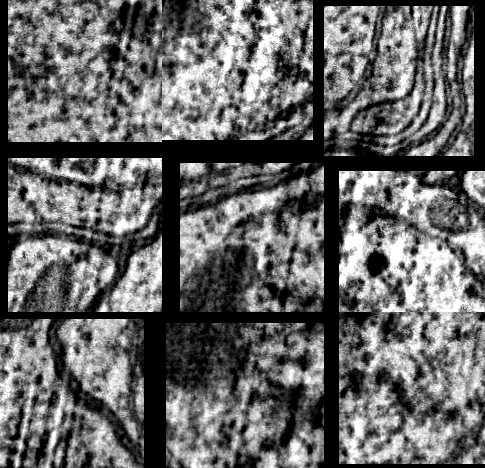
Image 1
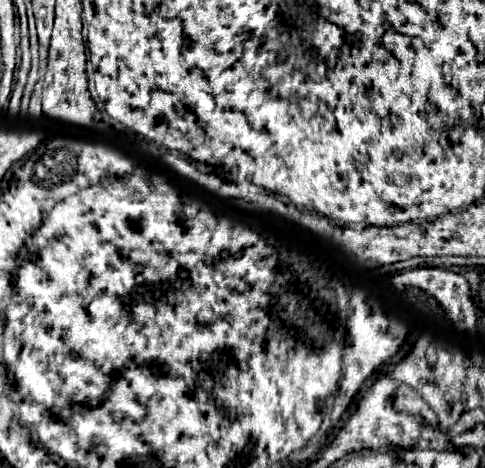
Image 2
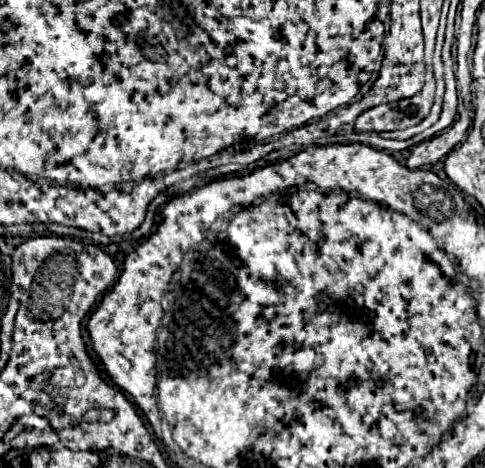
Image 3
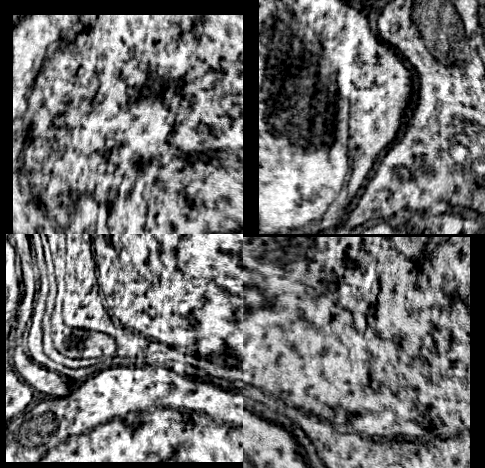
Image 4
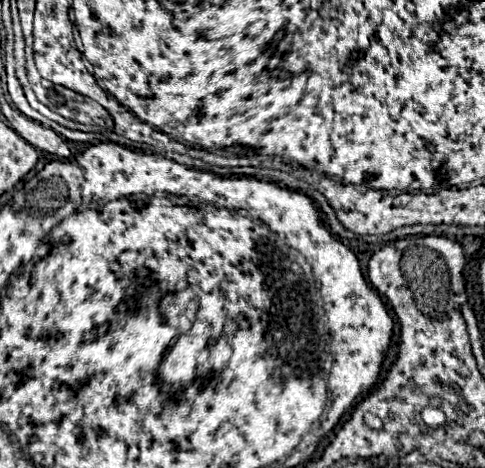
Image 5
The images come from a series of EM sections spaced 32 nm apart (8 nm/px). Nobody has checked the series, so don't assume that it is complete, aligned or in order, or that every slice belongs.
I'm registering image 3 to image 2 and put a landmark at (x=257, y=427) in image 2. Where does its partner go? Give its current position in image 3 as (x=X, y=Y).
(x=239, y=441)

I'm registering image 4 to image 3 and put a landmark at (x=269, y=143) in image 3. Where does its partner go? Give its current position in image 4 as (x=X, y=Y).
(x=195, y=358)

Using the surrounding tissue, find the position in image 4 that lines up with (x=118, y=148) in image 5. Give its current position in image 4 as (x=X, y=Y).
(x=119, y=371)

